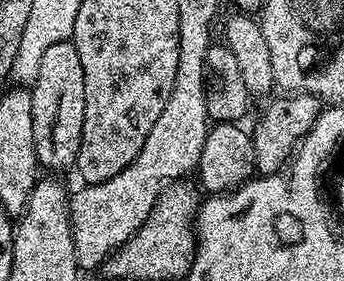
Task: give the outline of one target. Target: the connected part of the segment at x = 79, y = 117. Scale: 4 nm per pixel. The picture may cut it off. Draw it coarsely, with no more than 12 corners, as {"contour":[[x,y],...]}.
{"contour":[[74,41],[52,44],[30,92],[47,172],[72,169],[85,124]]}

